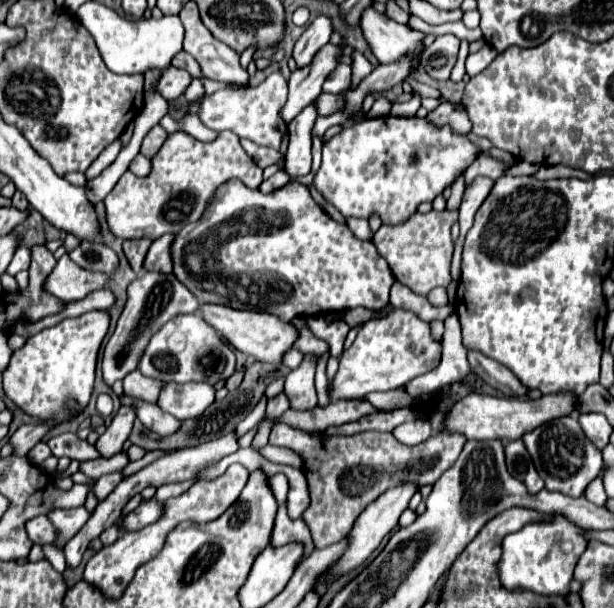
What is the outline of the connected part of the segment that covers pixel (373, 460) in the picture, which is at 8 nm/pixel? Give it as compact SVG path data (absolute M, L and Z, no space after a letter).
M275 423L269 437L271 445L283 445L297 451L305 461L305 475L309 481L311 505L303 513L307 521L315 547L323 549L347 535L355 515L363 511L375 497L385 491L399 487L403 483L415 483L417 489L423 485L433 485L441 473L445 473L463 449L463 435L455 433L439 433L431 435L427 441L419 445L403 445L391 433L365 431L351 437L325 437L323 439L307 439L303 431L295 431L285 423Z

